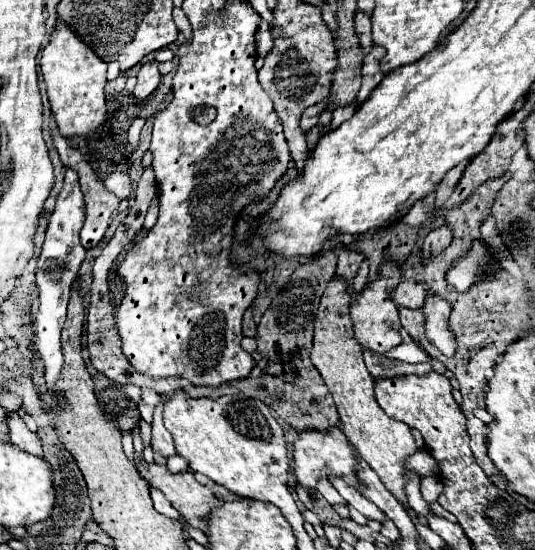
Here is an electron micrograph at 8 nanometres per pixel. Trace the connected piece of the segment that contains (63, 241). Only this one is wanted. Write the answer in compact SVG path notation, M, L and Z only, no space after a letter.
M65 169L65 183L63 189L57 195L55 209L51 213L49 225L47 225L47 235L43 241L43 249L37 261L37 289L39 289L39 307L35 315L35 347L39 357L45 363L45 381L47 387L55 387L55 381L61 375L63 367L63 353L61 353L61 343L59 335L65 323L67 315L67 303L71 295L71 283L73 277L77 275L83 259L85 259L85 247L79 241L79 231L83 225L83 193L79 189L77 173L73 169Z

